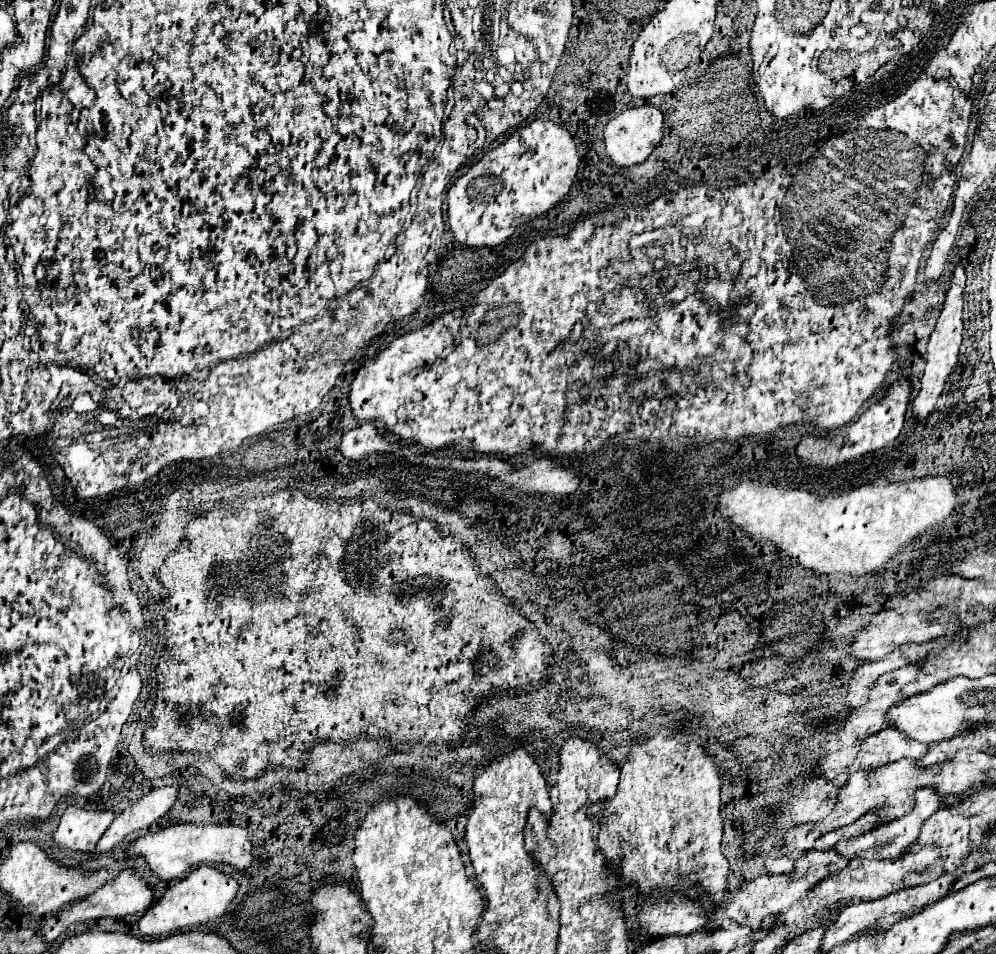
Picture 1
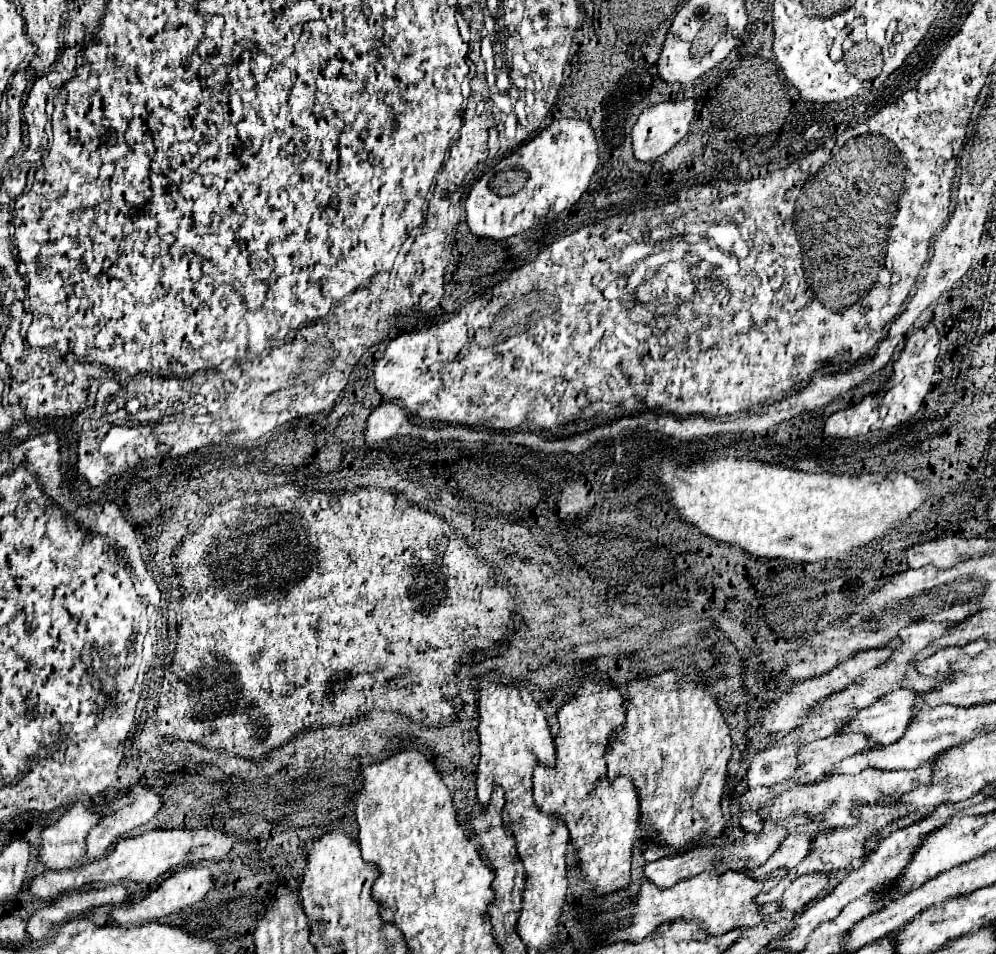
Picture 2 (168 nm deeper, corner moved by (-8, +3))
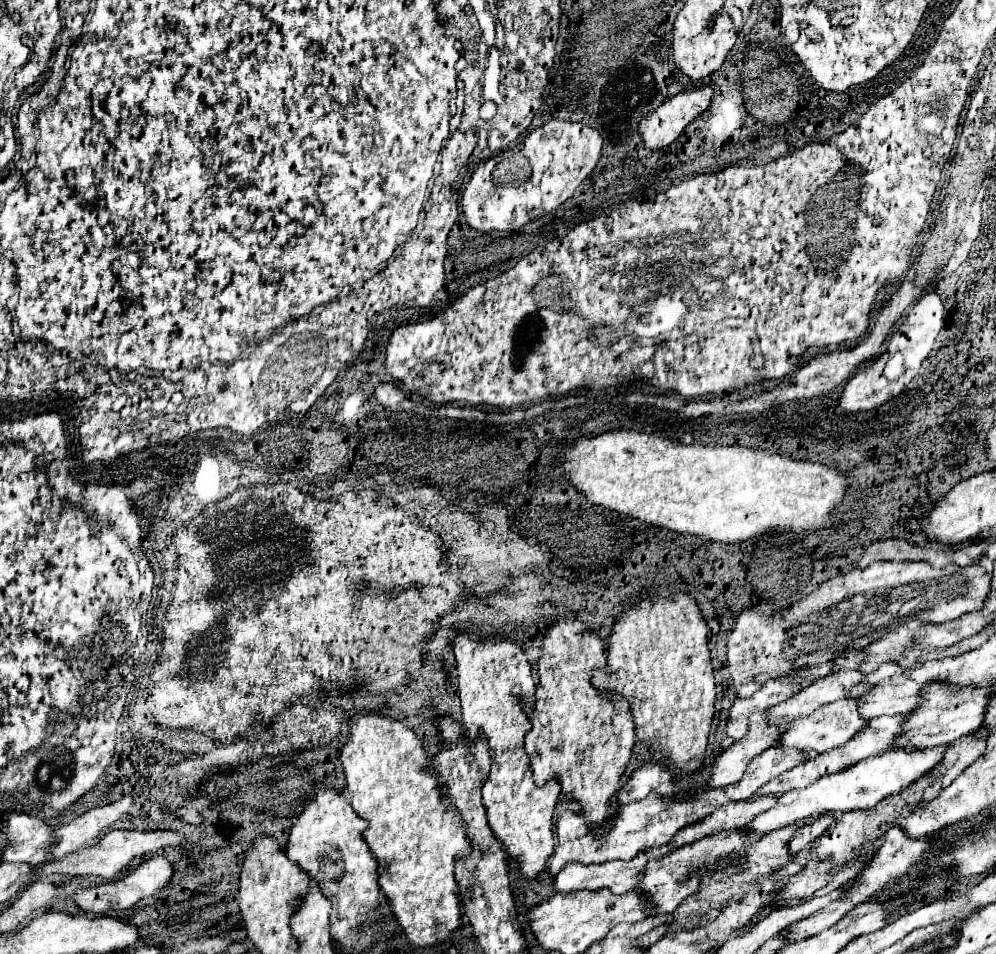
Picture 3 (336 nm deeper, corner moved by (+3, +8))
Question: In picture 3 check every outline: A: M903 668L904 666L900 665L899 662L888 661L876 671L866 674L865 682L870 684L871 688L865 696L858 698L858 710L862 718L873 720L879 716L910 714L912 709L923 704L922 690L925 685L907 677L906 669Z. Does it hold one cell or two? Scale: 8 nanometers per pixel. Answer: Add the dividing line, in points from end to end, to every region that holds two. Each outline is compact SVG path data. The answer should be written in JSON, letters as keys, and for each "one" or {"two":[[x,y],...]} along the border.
{"A":"one"}

